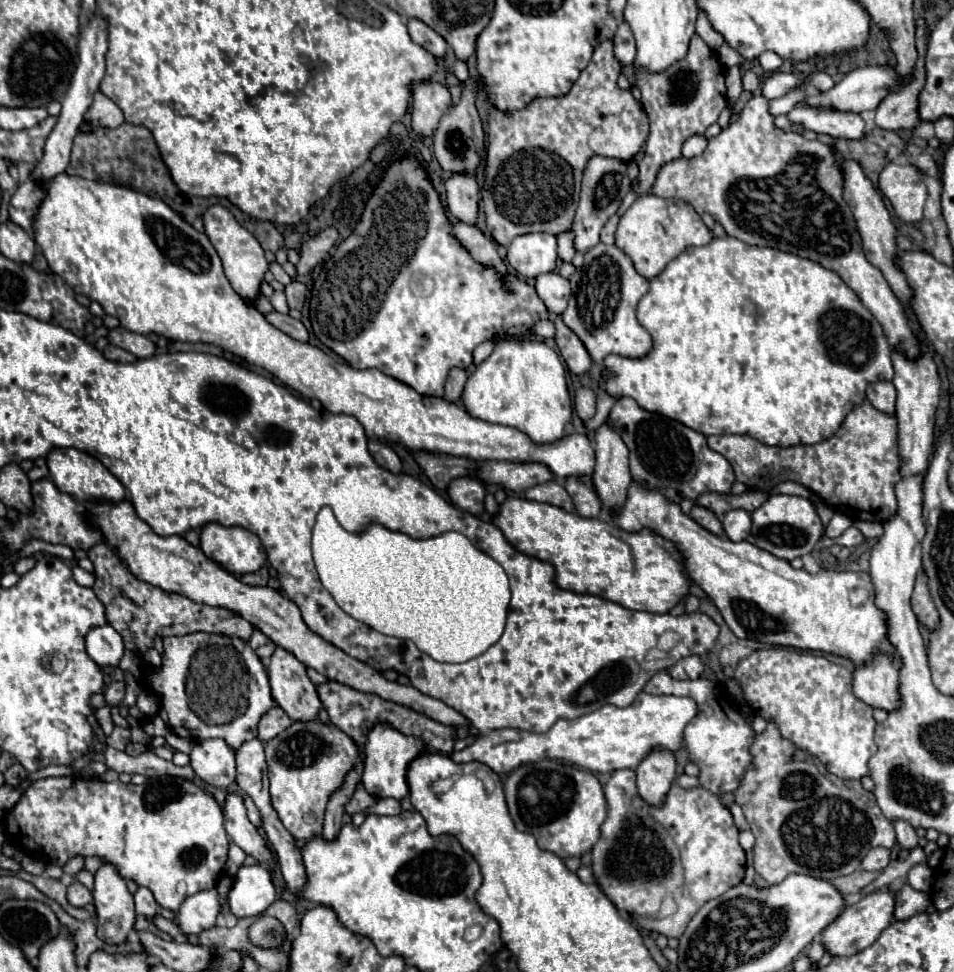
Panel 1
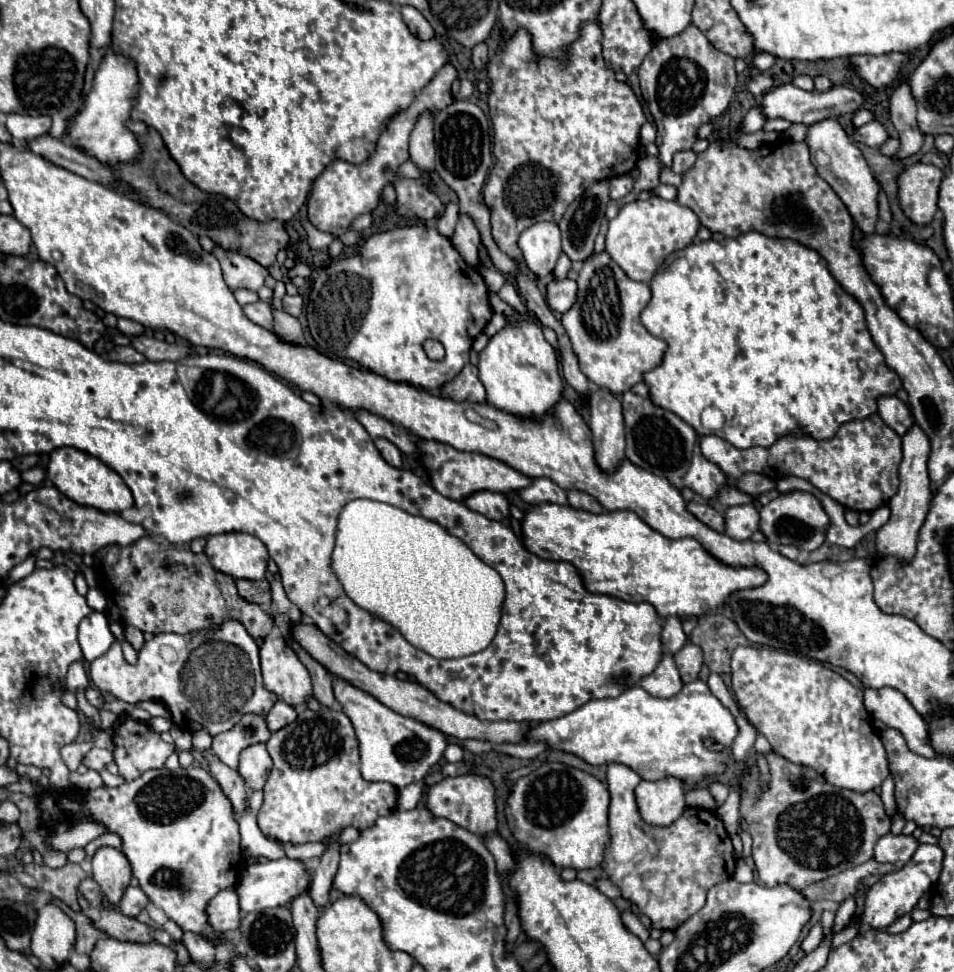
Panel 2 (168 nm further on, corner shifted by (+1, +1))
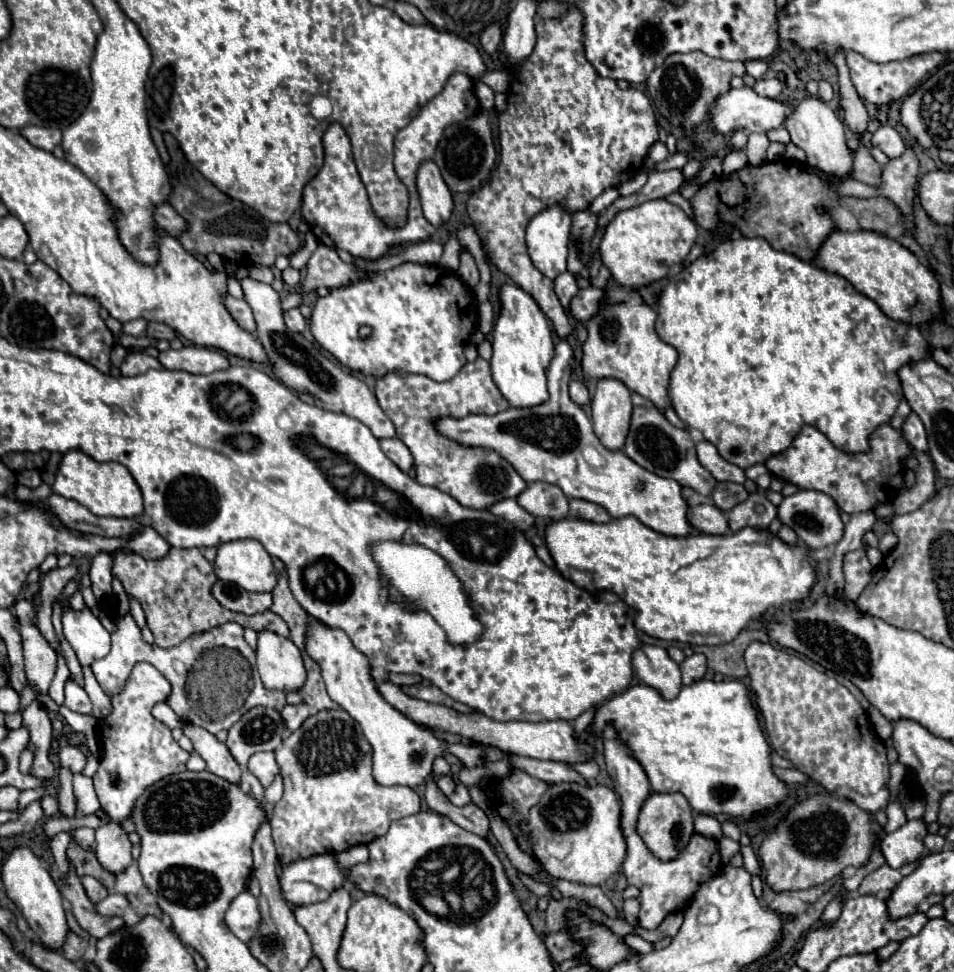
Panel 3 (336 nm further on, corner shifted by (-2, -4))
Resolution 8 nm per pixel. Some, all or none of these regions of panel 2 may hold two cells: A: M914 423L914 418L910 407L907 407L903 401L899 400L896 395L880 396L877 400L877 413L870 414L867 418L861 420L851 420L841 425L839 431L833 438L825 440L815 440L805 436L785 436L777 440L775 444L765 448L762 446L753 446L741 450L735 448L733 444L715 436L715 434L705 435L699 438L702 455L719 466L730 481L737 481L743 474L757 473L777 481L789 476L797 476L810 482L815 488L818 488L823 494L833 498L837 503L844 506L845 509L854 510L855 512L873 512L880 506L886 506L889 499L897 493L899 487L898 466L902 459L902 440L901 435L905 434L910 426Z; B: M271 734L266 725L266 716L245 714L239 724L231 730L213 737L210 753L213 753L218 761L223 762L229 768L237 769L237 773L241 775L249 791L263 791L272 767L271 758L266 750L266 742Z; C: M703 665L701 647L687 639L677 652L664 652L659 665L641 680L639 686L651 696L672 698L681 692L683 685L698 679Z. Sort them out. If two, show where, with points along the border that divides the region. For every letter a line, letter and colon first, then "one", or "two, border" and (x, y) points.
A: two, border (878, 412), (878, 415), (900, 436)
B: two, border (265, 743), (257, 742), (248, 745), (238, 756), (237, 768)
C: two, border (672, 653), (675, 667), (683, 684)

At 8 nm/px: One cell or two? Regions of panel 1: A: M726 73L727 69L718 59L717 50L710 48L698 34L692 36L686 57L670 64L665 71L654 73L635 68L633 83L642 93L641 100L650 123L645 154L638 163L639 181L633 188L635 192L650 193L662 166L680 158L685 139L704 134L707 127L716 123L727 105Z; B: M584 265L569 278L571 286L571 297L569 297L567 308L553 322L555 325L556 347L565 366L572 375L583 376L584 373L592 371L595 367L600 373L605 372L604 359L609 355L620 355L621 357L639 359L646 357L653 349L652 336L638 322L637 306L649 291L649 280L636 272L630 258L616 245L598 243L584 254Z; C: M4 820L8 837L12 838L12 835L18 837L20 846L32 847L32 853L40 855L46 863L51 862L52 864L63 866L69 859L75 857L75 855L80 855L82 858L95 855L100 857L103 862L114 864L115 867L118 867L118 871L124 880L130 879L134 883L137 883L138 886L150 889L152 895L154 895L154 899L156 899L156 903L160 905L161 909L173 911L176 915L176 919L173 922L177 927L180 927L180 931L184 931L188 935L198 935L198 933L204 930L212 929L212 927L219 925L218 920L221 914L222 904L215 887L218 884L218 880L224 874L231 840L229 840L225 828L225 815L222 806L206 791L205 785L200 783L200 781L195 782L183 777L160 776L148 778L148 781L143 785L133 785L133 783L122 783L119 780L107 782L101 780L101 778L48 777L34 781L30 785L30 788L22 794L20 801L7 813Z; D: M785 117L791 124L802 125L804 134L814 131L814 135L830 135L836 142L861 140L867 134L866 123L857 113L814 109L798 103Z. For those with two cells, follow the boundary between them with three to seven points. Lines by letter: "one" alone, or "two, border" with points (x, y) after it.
A: one
B: two, border (561, 316), (560, 318), (585, 348), (593, 366)
C: two, border (214, 889), (200, 890), (191, 894), (178, 907), (175, 914)
D: one

